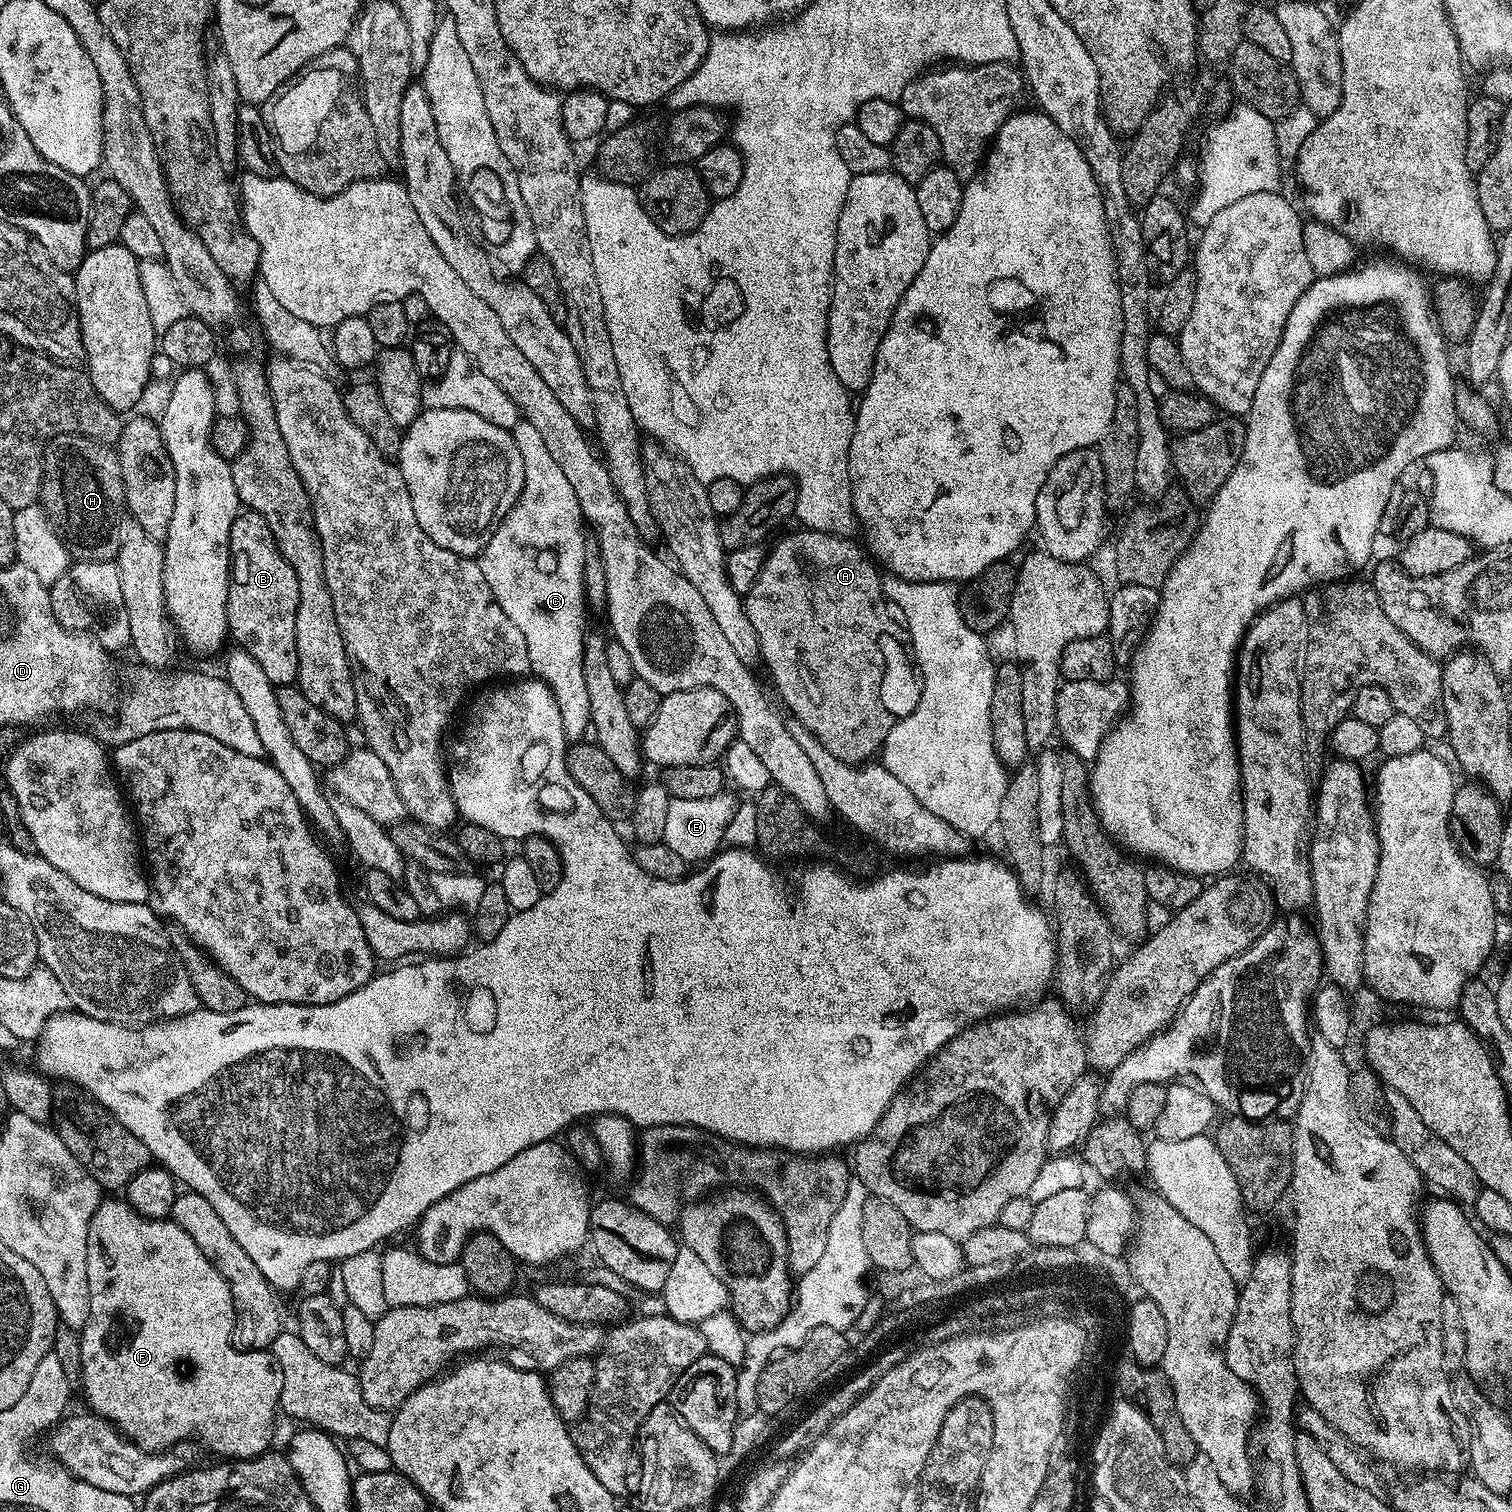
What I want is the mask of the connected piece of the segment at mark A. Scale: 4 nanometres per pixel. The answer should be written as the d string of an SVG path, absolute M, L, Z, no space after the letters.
M804 528L800 532L792 532L784 536L764 556L764 564L760 567L758 578L752 583L744 596L744 609L750 618L750 626L760 639L760 656L768 663L768 672L776 683L776 692L784 699L786 707L792 711L791 715L799 720L806 730L810 730L838 758L847 764L859 764L873 759L872 756L884 747L886 734L892 729L888 725L888 712L880 708L880 696L876 696L876 688L880 688L880 652L876 652L876 632L880 632L880 600L884 596L884 585L881 573L876 573L878 564L863 547L859 548L855 539L847 536L835 536L829 532L819 532L813 528Z

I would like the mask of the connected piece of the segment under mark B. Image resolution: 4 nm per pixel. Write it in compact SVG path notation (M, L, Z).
M251 510L241 511L230 526L230 575L228 578L228 631L231 639L262 666L266 678L277 686L297 683L296 615L298 578L276 545L274 534L262 518Z

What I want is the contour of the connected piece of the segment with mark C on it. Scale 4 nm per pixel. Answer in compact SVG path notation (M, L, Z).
M527 422L516 424L510 430L514 442L518 446L518 454L522 454L524 467L524 485L516 504L504 516L504 520L494 530L490 542L480 551L478 563L484 580L490 586L498 606L522 630L526 638L526 650L530 650L532 672L547 684L554 694L554 702L558 702L558 714L562 714L562 730L564 738L569 742L580 742L590 732L590 698L586 694L586 678L582 672L582 656L584 654L584 545L580 540L580 524L582 513L575 507L576 499L570 482L566 482L566 474L558 467L558 462L550 458L550 450L546 450L546 442L542 442L542 434L534 430Z

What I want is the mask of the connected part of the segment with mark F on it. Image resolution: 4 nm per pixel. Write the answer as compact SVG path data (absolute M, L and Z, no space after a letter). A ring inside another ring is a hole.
M101 1199L100 1205L90 1218L90 1226L86 1234L86 1278L90 1286L90 1314L86 1318L86 1326L79 1329L78 1335L82 1346L82 1389L93 1413L105 1416L112 1421L129 1439L141 1446L171 1446L181 1442L191 1441L192 1436L201 1436L212 1444L218 1452L228 1453L234 1460L251 1460L269 1451L272 1435L276 1432L276 1414L282 1394L282 1370L272 1356L271 1351L242 1352L232 1342L232 1327L236 1324L236 1311L232 1305L230 1286L226 1286L226 1278L218 1274L218 1270L198 1250L194 1238L182 1230L171 1218L166 1220L151 1220L138 1214L128 1205L127 1199Z

